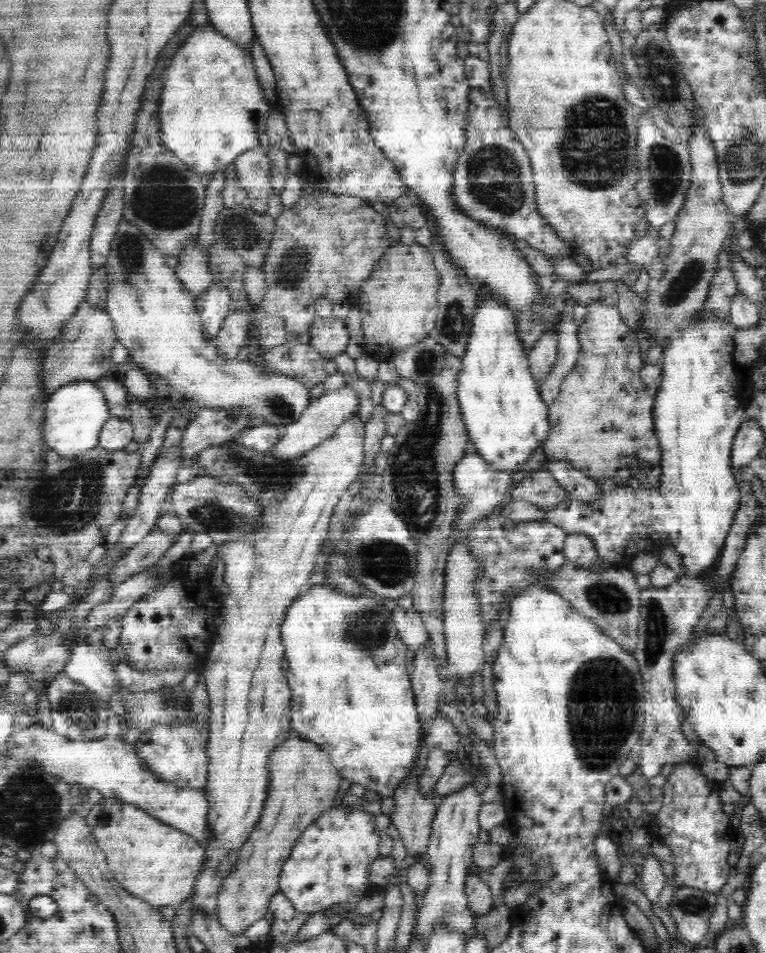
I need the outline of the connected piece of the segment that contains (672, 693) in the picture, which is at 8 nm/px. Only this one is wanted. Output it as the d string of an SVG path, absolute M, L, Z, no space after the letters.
M680 577L677 582L663 588L641 588L640 615L637 646L630 652L637 660L644 679L644 713L646 720L639 743L639 767L644 778L654 778L660 774L663 765L676 760L689 761L697 749L689 742L681 729L681 709L676 695L674 676L676 659L682 654L692 637L704 608L713 596L713 588L703 582L703 578Z

